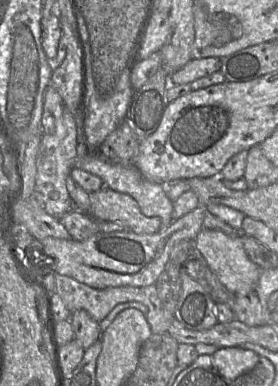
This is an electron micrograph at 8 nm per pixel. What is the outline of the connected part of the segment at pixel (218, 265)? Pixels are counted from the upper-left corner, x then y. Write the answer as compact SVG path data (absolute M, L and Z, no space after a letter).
M203 228L197 235L195 242L211 271L230 292L238 295L255 291L261 269L248 257L241 234L229 236L220 230Z

